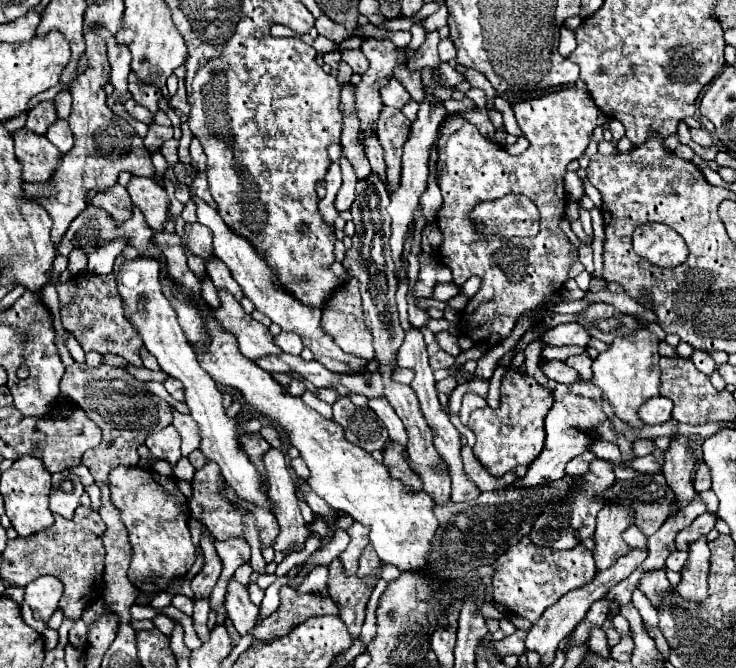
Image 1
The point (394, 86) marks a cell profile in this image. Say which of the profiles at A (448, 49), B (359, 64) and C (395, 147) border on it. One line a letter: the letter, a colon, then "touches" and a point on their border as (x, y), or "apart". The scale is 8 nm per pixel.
A: apart
B: apart
C: touches (392, 107)

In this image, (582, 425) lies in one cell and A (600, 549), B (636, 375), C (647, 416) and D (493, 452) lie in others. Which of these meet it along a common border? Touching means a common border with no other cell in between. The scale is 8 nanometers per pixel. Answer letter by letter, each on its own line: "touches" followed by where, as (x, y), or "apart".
A: apart
B: touches (597, 387)
C: apart
D: touches (544, 429)

